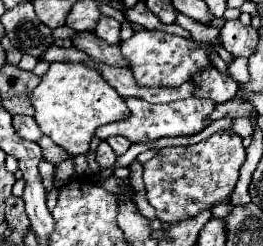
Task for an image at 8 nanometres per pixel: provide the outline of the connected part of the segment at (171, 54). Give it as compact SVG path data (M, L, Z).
M139 31L133 33L127 41L121 41L121 53L133 71L137 85L141 87L177 87L189 81L193 75L201 73L203 69L211 67L209 53L215 51L211 43L199 43L195 39L169 35L163 31Z

